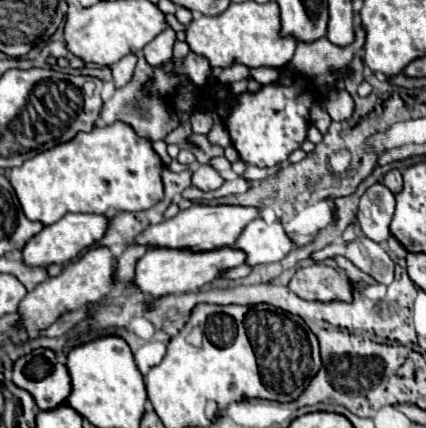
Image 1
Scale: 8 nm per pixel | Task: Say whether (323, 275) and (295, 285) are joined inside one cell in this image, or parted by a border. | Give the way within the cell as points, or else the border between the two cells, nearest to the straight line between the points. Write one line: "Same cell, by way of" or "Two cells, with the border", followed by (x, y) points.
Same cell, by way of (311, 285)

